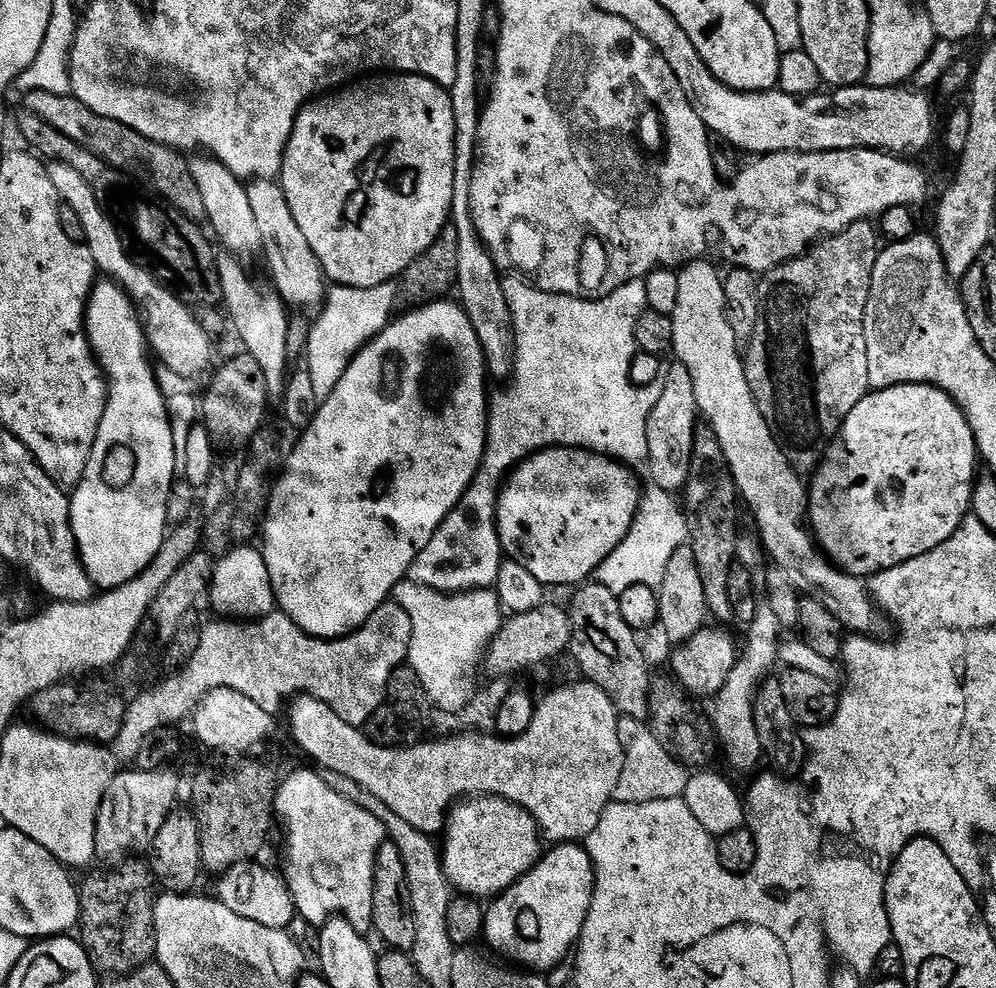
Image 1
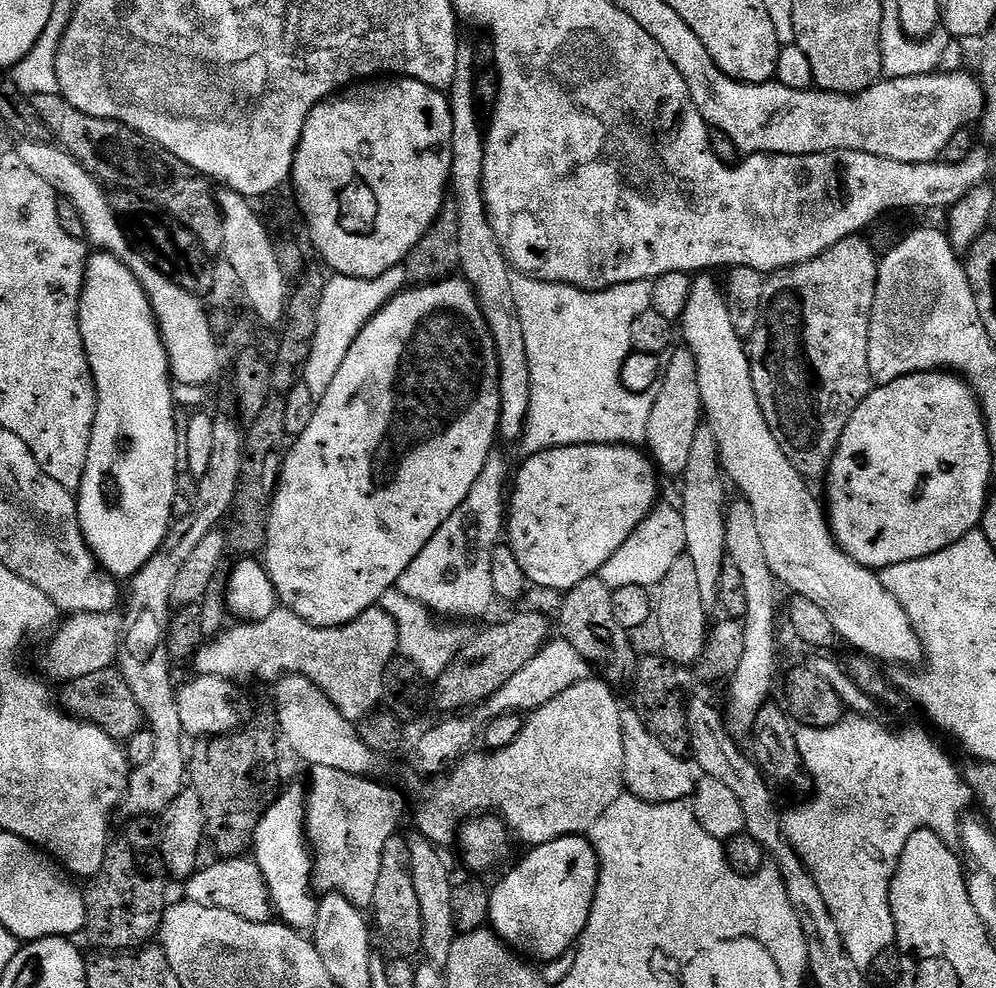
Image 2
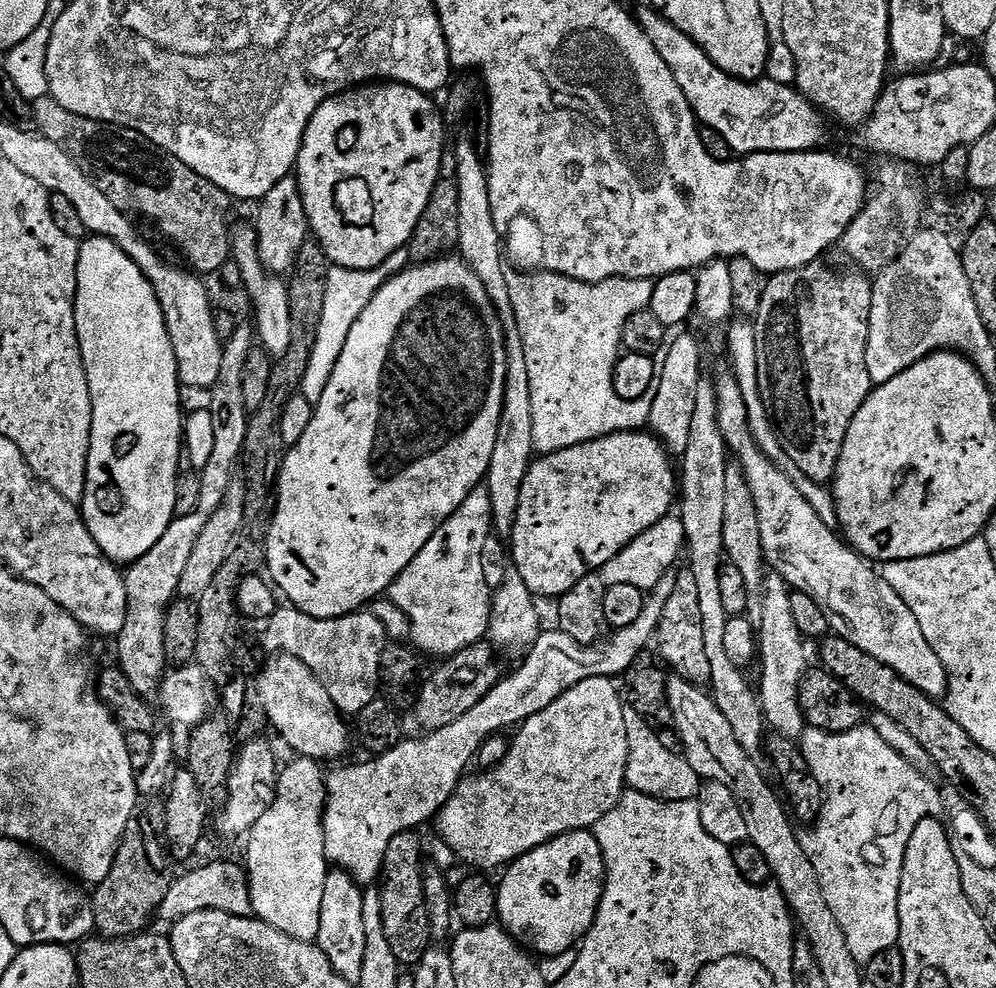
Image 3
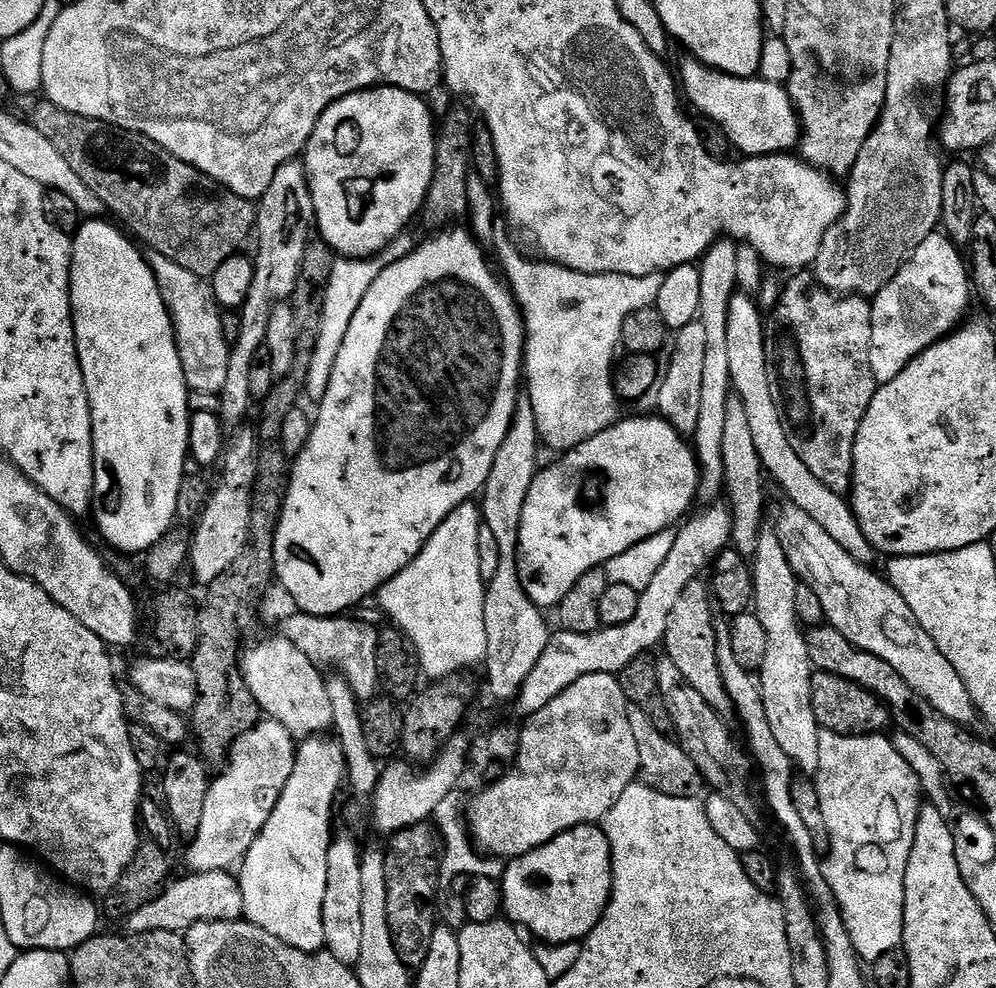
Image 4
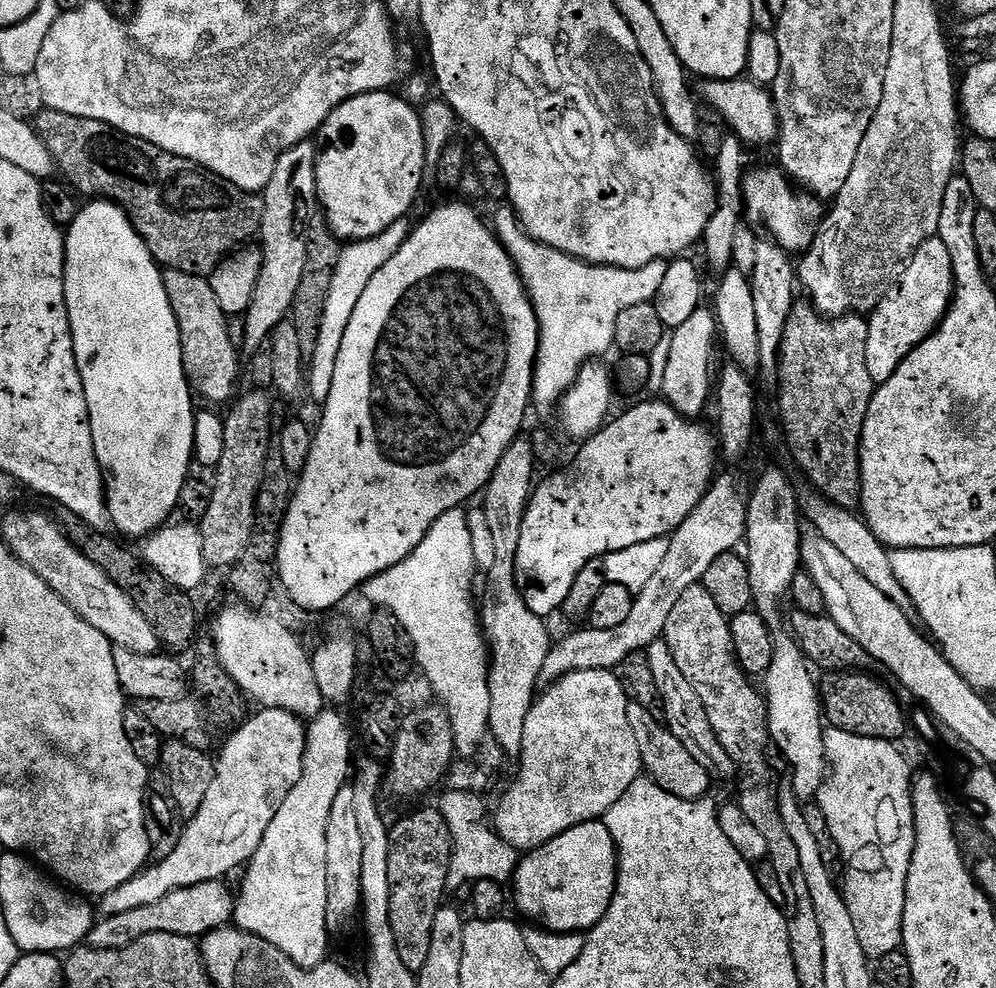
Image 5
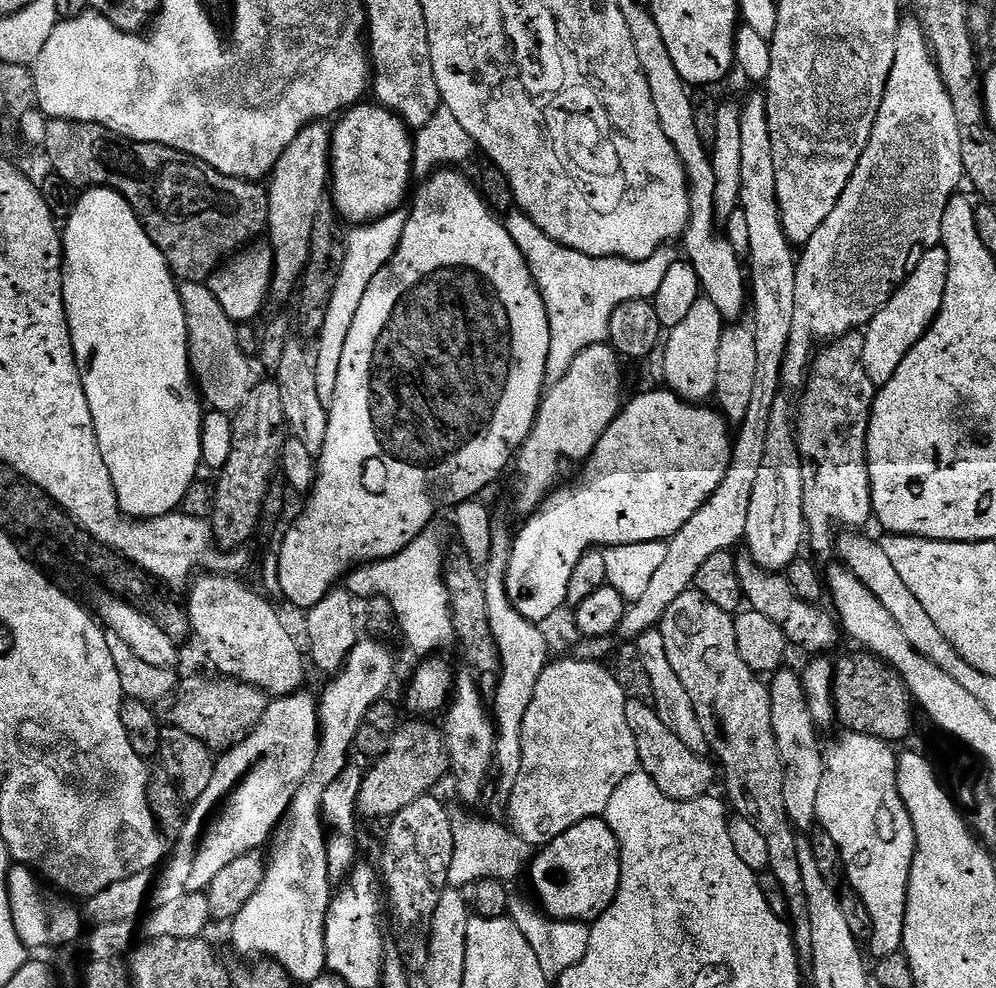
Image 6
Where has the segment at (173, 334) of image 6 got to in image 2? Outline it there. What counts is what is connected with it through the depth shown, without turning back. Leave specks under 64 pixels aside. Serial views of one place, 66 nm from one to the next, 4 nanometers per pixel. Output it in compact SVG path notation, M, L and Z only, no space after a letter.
M97 251L95 254L89 255L88 267L84 270L84 289L80 295L80 333L88 365L96 383L96 421L92 427L90 454L86 458L86 470L80 483L76 502L76 509L80 515L80 529L88 544L88 549L94 553L100 567L107 575L113 578L121 578L120 576L131 578L135 576L137 570L146 566L146 562L150 562L152 555L160 549L162 542L168 537L168 529L174 523L172 503L174 502L174 486L178 475L176 463L179 465L182 460L182 436L178 428L176 432L177 409L174 407L172 399L173 381L170 379L168 355L164 349L160 332L156 329L156 319L152 313L152 307L138 282L138 278L134 278L134 274L130 274L130 270L126 270L126 266L122 266L122 262L118 262L118 258L114 258L109 252Z

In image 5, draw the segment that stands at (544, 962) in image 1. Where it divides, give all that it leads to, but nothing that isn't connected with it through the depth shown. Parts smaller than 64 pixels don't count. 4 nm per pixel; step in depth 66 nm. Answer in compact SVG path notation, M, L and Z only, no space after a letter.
M603 819L591 820L574 826L532 849L516 866L510 881L510 892L516 895L516 904L529 916L529 921L549 932L587 933L606 914L616 889L616 843Z

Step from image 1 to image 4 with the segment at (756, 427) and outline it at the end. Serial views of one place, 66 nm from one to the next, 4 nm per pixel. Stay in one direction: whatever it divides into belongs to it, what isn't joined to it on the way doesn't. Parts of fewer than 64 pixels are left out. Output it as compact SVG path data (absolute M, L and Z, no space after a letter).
M789 503L783 507L774 525L776 537L782 542L782 550L786 550L786 558L797 581L818 594L825 621L854 642L854 646L878 654L882 662L890 662L890 666L906 678L910 690L918 690L938 714L959 724L971 725L978 713L962 678L958 678L958 670L946 662L946 654L942 654L938 646L934 646L934 638L922 630L910 606L906 606L906 598L902 598L881 573L879 576L871 572L873 569L869 565L850 558L850 554L846 554L846 550L842 550L842 546L838 546L838 542L806 514L806 510L798 510L798 506Z

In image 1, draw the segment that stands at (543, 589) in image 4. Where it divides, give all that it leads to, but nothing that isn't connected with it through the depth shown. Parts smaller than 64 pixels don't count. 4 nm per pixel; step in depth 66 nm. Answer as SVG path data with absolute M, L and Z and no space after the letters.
M545 448L535 456L528 457L527 460L512 469L506 483L501 487L500 498L496 501L496 533L500 539L503 555L509 560L526 566L526 570L530 570L530 574L534 574L534 578L538 578L538 582L542 582L546 586L552 586L552 584L579 586L585 583L595 573L596 567L619 546L622 538L626 538L626 534L634 522L642 495L641 481L636 480L639 480L637 473L620 463L619 460L611 460L609 456L603 456L597 452L587 452L585 448Z

